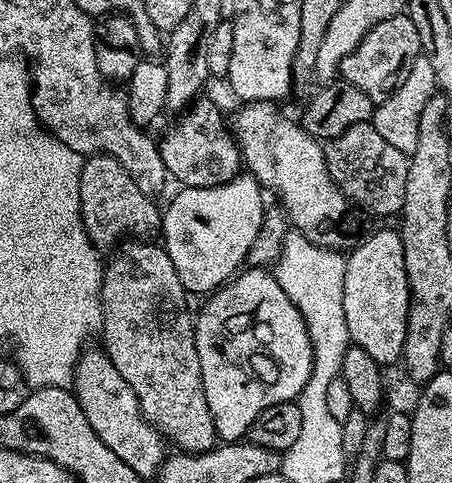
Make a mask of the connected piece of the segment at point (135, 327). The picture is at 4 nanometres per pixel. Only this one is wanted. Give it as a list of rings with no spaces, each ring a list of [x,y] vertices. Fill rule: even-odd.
[[[128,239],[119,246],[120,253],[116,253],[112,258],[107,258],[104,265],[104,278],[100,284],[100,304],[102,306],[102,330],[104,329],[104,343],[102,349],[108,354],[108,358],[113,361],[114,367],[118,369],[118,374],[126,379],[130,385],[137,401],[140,404],[141,415],[145,420],[157,429],[169,442],[176,444],[177,450],[185,453],[204,453],[217,444],[218,438],[214,419],[210,415],[210,409],[206,407],[206,395],[202,391],[202,371],[198,363],[198,347],[196,346],[196,331],[194,328],[194,317],[190,312],[188,314],[188,301],[184,284],[178,279],[178,271],[174,271],[174,263],[170,255],[165,251],[163,244],[156,243],[151,245],[148,239]]]

